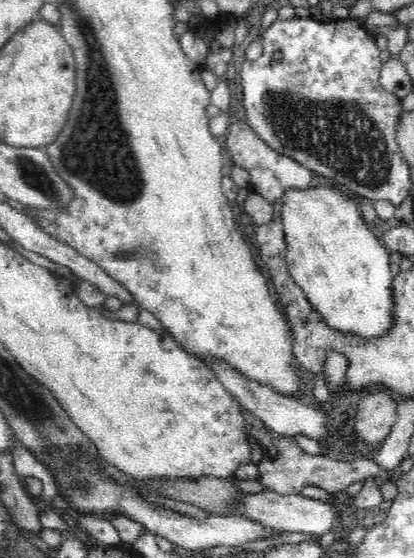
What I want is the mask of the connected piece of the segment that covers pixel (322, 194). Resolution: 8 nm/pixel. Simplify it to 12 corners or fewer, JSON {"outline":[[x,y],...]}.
{"outline":[[327,185],[282,195],[291,277],[329,328],[392,326],[387,247]]}

